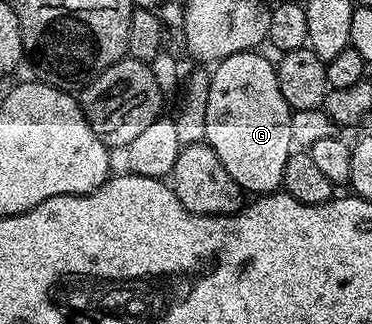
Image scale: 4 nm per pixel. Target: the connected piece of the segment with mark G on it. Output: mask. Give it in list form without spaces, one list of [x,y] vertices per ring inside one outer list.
[[[257,49],[240,51],[219,61],[210,75],[207,102],[205,143],[216,152],[220,164],[228,168],[228,176],[250,196],[273,194],[281,187],[284,164],[292,152],[292,109],[281,95],[275,63],[260,53]]]

